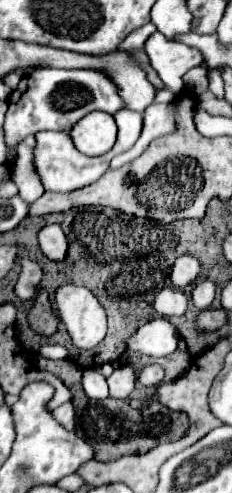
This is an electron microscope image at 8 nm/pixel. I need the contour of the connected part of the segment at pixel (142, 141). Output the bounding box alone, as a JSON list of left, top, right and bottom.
[110,104,174,170]

